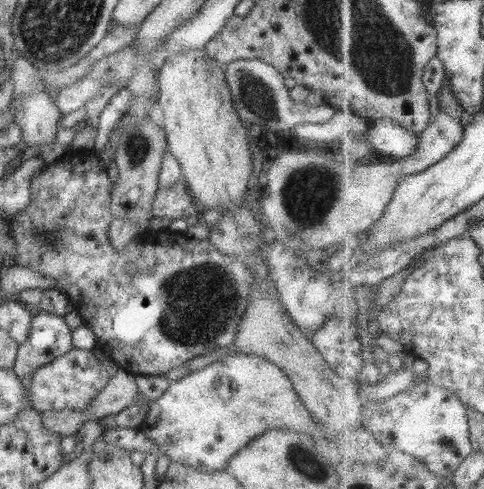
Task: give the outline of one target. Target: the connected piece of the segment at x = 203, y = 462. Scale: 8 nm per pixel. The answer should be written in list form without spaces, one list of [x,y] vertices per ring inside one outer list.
[[[230,353],[196,372],[188,373],[177,381],[170,381],[167,390],[152,402],[142,430],[149,440],[154,441],[170,463],[179,463],[200,472],[226,470],[229,461],[249,442],[258,436],[275,429],[287,429],[306,434],[318,440],[330,439],[336,443],[338,438],[354,436],[343,434],[326,437],[325,429],[310,416],[310,411],[300,400],[290,378],[280,366],[256,354]]]

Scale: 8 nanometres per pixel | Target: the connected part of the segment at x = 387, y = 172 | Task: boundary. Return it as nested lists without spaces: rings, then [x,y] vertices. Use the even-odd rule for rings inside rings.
[[[446,112],[438,113],[432,117],[432,122],[426,132],[420,135],[418,151],[392,162],[373,164],[364,157],[364,161],[361,163],[361,158],[357,161],[357,155],[352,159],[348,156],[339,159],[339,157],[329,155],[326,151],[278,154],[274,158],[272,166],[265,168],[263,175],[268,178],[266,195],[260,197],[262,216],[270,234],[278,241],[286,242],[286,248],[290,248],[296,256],[312,259],[312,261],[319,261],[324,254],[336,247],[355,246],[357,243],[355,236],[368,232],[386,214],[386,208],[396,196],[402,178],[420,174],[428,168],[436,166],[438,162],[442,162],[460,146],[460,143],[464,141],[464,133],[466,133],[466,119],[466,117],[454,117]]]

